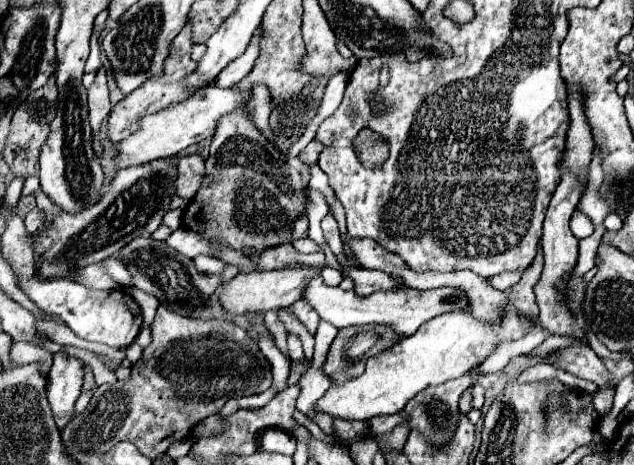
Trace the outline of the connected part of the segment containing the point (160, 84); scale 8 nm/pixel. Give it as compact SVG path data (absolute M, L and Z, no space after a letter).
M187 21L187 25L181 29L181 33L173 39L171 43L171 53L165 61L163 73L159 77L149 77L139 89L135 89L133 93L129 93L123 101L119 101L111 115L109 115L109 137L111 141L119 143L123 141L123 137L129 137L131 133L135 133L135 129L139 129L139 121L145 115L157 113L161 109L165 109L167 105L175 103L175 101L183 101L187 97L187 89L183 89L183 77L187 77L187 73L195 73L195 61L191 59L191 47L193 47L193 37L191 37L191 23Z

